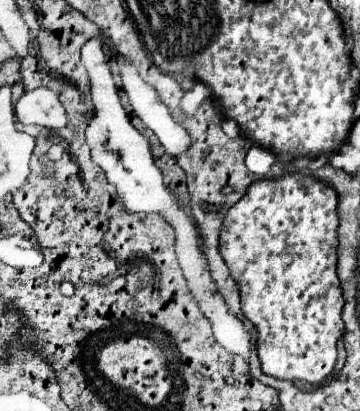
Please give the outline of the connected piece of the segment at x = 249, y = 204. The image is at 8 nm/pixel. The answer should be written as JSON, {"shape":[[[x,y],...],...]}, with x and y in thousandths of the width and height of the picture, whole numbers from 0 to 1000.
{"shape":[[[800,421],[783,436],[728,436],[689,455],[683,474],[633,513],[611,572],[611,620],[622,625],[672,718],[672,762],[717,810],[711,854],[728,903],[767,922],[889,937],[933,888],[933,830],[956,810],[944,771],[956,723],[933,674],[933,470],[894,440]]]}

